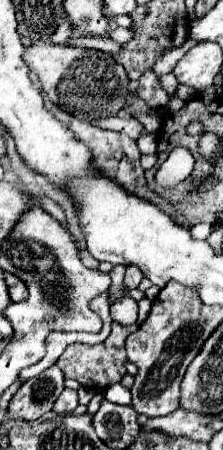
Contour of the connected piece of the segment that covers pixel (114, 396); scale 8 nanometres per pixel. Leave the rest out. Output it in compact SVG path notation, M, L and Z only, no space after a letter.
M113 384L105 390L105 398L109 402L115 402L115 404L131 404L133 396L131 396L131 390L125 388L123 384Z

